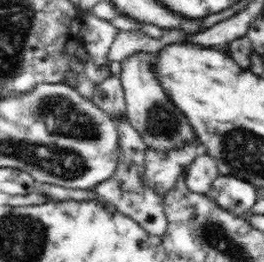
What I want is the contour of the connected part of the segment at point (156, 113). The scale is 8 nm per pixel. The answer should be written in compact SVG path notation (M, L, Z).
M138 51L120 61L120 83L124 92L125 113L132 125L140 132L147 147L168 149L174 145L182 145L186 139L192 139L195 133L182 110L169 97L161 80L157 66L159 53Z

